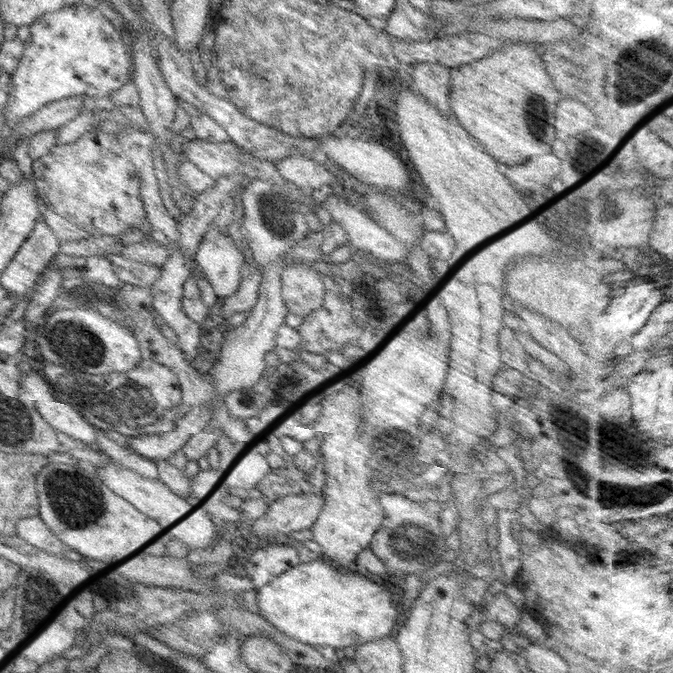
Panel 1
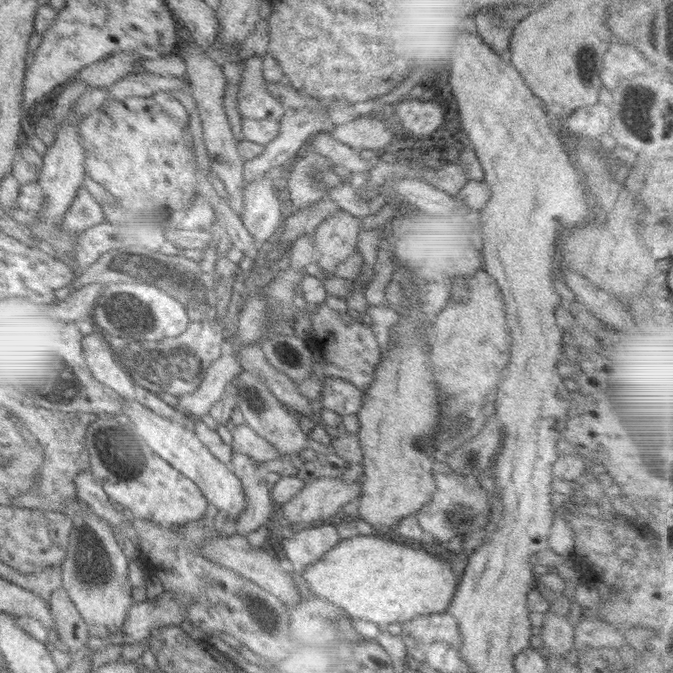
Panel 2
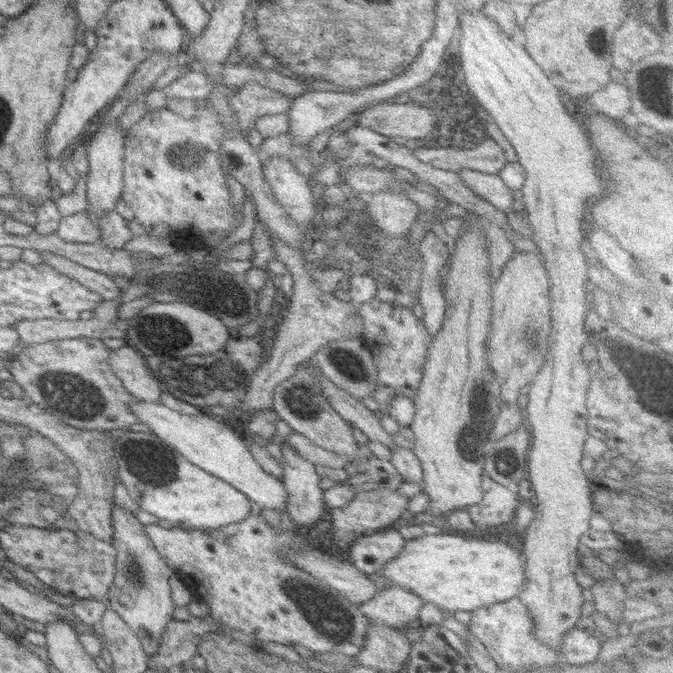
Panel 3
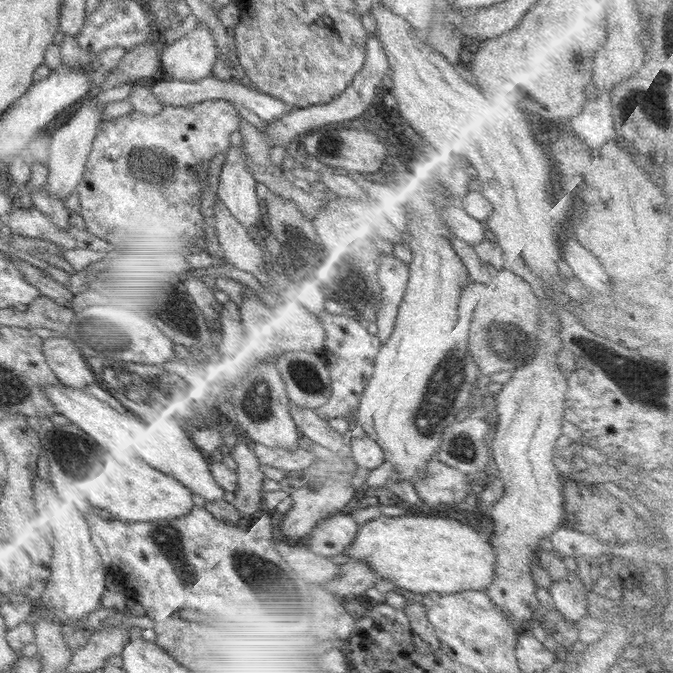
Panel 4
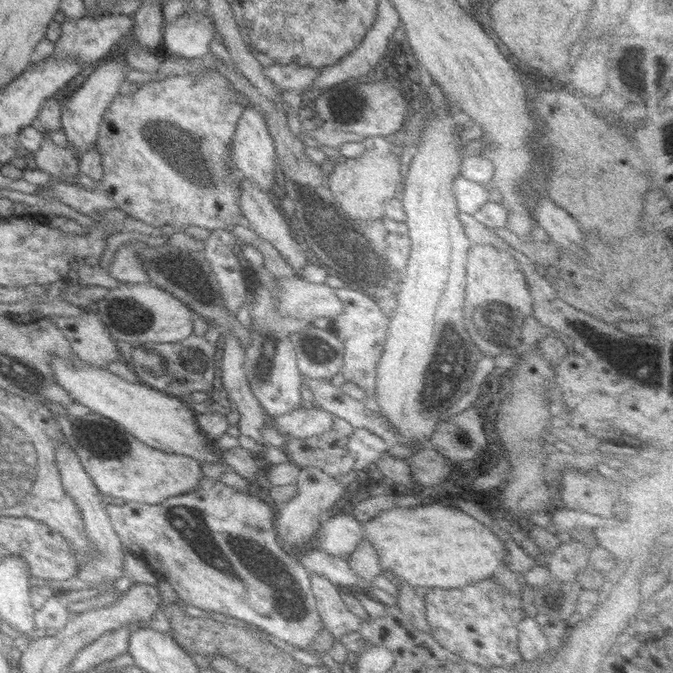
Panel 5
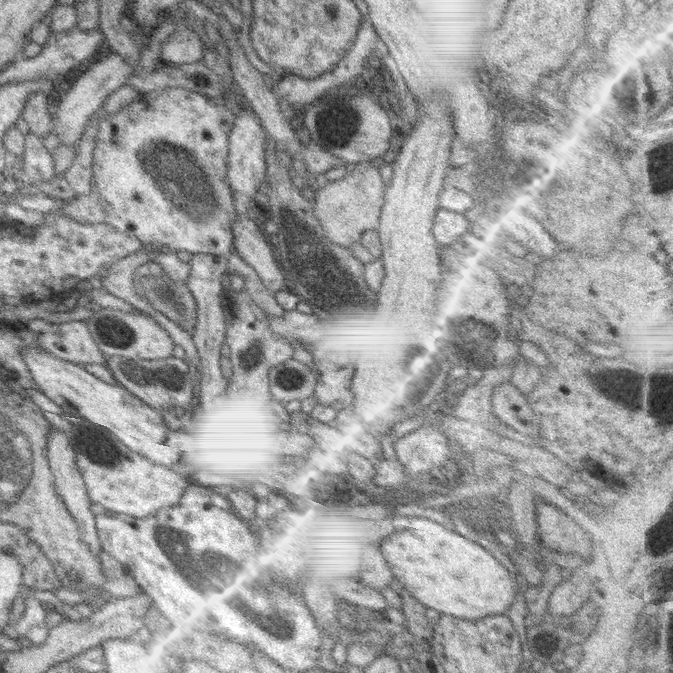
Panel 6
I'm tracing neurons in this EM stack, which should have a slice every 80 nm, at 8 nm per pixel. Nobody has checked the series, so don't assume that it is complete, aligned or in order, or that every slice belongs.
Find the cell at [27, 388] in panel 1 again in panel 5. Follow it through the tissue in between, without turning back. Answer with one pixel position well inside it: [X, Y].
[88, 340]

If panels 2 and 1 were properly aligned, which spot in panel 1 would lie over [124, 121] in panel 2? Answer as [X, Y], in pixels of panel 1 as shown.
[82, 154]

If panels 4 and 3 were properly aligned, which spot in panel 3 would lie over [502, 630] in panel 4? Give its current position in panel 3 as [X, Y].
[544, 630]

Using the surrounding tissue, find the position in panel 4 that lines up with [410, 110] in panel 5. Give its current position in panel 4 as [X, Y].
[394, 152]

